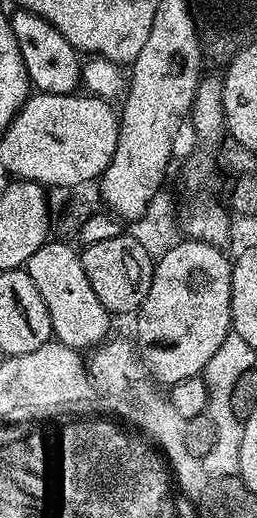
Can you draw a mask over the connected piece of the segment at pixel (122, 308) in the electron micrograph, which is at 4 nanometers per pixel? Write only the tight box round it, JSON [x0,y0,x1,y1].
[80,232,155,316]

